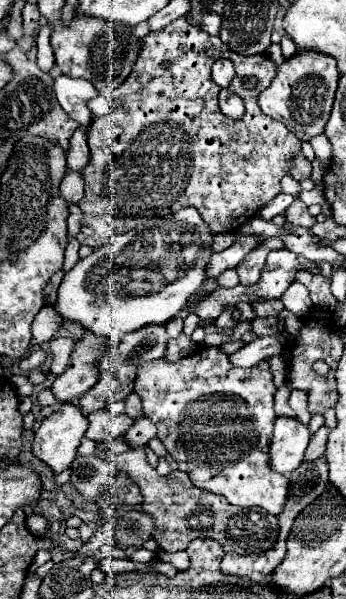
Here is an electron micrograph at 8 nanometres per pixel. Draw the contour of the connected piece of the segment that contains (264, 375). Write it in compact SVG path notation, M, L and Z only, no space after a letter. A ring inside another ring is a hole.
M202 347L176 363L166 359L148 363L148 367L144 367L144 371L136 377L134 393L142 399L144 415L158 427L158 439L180 465L180 471L190 475L196 487L224 495L236 507L260 507L272 515L282 511L288 495L288 479L270 467L268 445L276 419L276 385L272 381L268 359L256 363L254 367L236 367L230 363L230 355L226 355L220 347Z

